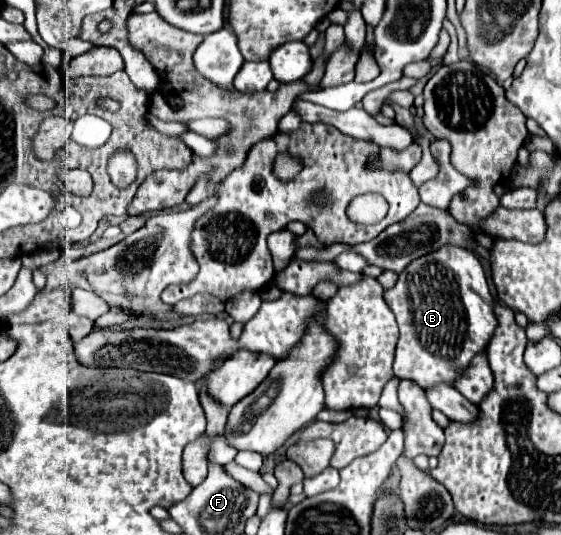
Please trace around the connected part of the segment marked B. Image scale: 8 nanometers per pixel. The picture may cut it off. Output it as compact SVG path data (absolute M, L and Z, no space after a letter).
M441 246L441 250L425 254L425 258L417 258L417 262L405 266L395 286L385 290L385 302L399 324L393 372L399 378L415 380L423 390L443 380L453 384L453 378L463 372L469 360L489 346L489 338L497 326L493 314L493 296L489 292L483 266L471 250L461 250L461 246Z

